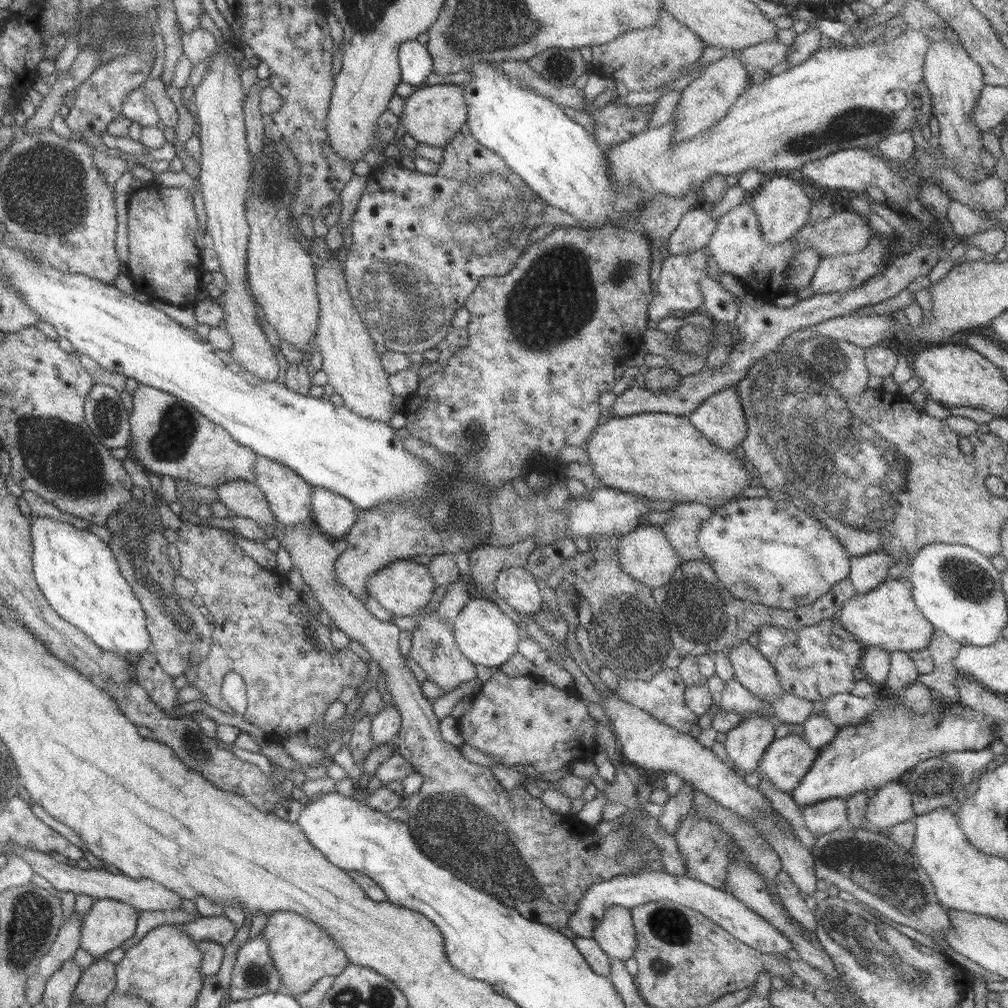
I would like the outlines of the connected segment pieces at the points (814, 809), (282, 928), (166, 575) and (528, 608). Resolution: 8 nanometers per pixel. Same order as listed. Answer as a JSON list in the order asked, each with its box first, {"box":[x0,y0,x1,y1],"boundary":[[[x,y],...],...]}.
[{"box":[800,798,847,837],"boundary":[[[842,798],[825,799],[800,809],[806,826],[816,837],[847,826],[846,800]]]},{"box":[265,910,351,996],"boundary":[[[281,910],[268,916],[265,936],[276,968],[283,984],[290,987],[294,996],[308,992],[323,976],[337,977],[351,962],[338,943],[318,924],[306,920],[297,912]]]},{"box":[106,498,213,678],"boundary":[[[133,498],[116,510],[106,521],[110,531],[108,546],[118,561],[122,576],[133,588],[146,615],[146,628],[152,637],[147,653],[154,654],[163,672],[176,678],[202,663],[210,655],[213,644],[213,624],[194,606],[192,599],[182,598],[174,588],[178,573],[172,568],[168,541],[162,535],[164,527],[159,514],[143,500]]]},{"box":[495,567,544,615],"boundary":[[[525,567],[502,569],[495,586],[498,596],[522,614],[532,615],[544,607],[540,587]]]}]

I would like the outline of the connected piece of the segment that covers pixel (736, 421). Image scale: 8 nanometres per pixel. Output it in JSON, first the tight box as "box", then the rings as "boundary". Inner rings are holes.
{"box":[687,385,747,453],"boundary":[[[735,385],[709,396],[687,417],[711,444],[726,452],[734,453],[745,440],[747,422]]]}

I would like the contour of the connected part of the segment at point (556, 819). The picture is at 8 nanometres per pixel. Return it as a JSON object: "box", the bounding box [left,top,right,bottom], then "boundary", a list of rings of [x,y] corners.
{"box":[214,480,633,930],"boundary":[[[229,480],[214,489],[219,495],[219,501],[232,511],[234,517],[252,518],[262,528],[267,529],[270,536],[276,536],[281,540],[281,552],[288,552],[293,562],[292,568],[296,567],[302,573],[305,584],[314,591],[321,610],[325,610],[332,623],[340,627],[350,640],[362,645],[378,663],[380,672],[385,676],[386,691],[390,693],[392,702],[396,704],[401,715],[396,752],[409,760],[415,771],[424,777],[422,789],[416,794],[404,797],[400,807],[410,815],[407,823],[412,836],[426,856],[442,867],[450,869],[454,876],[465,880],[474,888],[490,892],[509,907],[514,907],[527,920],[558,930],[568,927],[570,917],[578,910],[580,900],[592,885],[618,875],[632,874],[631,870],[627,870],[619,863],[619,856],[627,851],[627,838],[633,834],[632,826],[622,826],[602,837],[596,833],[596,825],[580,822],[574,815],[556,814],[546,806],[546,803],[533,798],[522,785],[515,787],[513,791],[505,790],[495,778],[490,766],[485,767],[468,761],[457,746],[443,739],[438,728],[439,719],[433,712],[432,701],[423,694],[421,684],[400,652],[400,628],[390,621],[374,618],[367,606],[337,579],[336,561],[342,554],[342,548],[338,548],[338,544],[334,546],[333,538],[306,527],[316,526],[313,520],[301,522],[296,526],[280,524],[273,515],[262,489],[256,483]]]}

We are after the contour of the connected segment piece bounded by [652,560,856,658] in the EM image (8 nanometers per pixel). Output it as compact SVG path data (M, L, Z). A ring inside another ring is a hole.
M704 560L682 561L672 578L664 586L652 589L652 592L669 625L672 648L680 658L684 658L709 655L712 652L727 655L732 645L747 641L750 635L764 625L797 629L837 618L838 611L846 600L855 595L856 589L849 577L846 577L812 604L794 610L770 608L732 596L716 578L711 565Z

